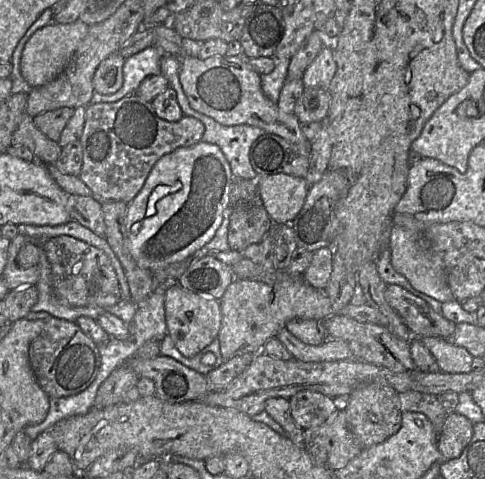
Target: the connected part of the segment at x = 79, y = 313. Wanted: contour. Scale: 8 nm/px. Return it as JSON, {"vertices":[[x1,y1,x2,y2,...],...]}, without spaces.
{"vertices":[[40,247,39,255,39,279,35,284,38,292,37,302,32,306,30,312,46,312,51,317,65,319,75,322,81,317,97,318,102,314,101,309,86,307,70,307,60,303,53,294,50,281,50,266,44,254,44,250]]}

